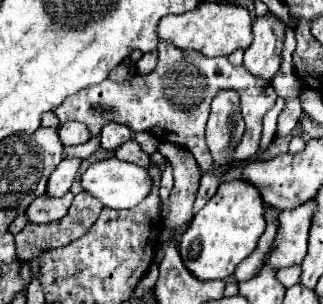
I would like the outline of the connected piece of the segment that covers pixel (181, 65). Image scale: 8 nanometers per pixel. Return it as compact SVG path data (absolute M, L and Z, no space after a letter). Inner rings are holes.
M168 41L158 43L158 63L156 69L148 75L134 73L128 83L104 81L100 85L92 85L76 95L68 97L62 105L54 109L54 115L60 123L80 121L84 123L92 135L98 135L106 123L122 123L132 131L148 131L160 141L174 143L182 149L192 151L196 161L204 173L216 173L224 176L234 163L248 163L262 155L260 139L262 139L262 117L268 109L274 107L278 95L268 81L254 77L244 65L234 67L228 57L204 57L192 49L178 49ZM234 89L240 95L240 111L246 123L246 131L242 141L238 143L234 155L224 163L214 163L208 145L204 141L204 127L210 115L210 103L218 91ZM92 105L108 105L110 109L104 113L92 111Z

